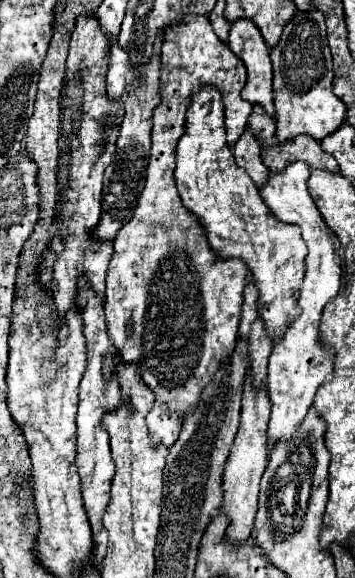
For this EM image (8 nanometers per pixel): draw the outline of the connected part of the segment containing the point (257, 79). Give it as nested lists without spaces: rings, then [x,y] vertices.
[[[248,19],[234,21],[228,37],[228,47],[244,61],[248,69],[248,81],[242,89],[242,99],[262,105],[264,111],[274,117],[272,63],[258,27],[254,27],[254,23]]]

